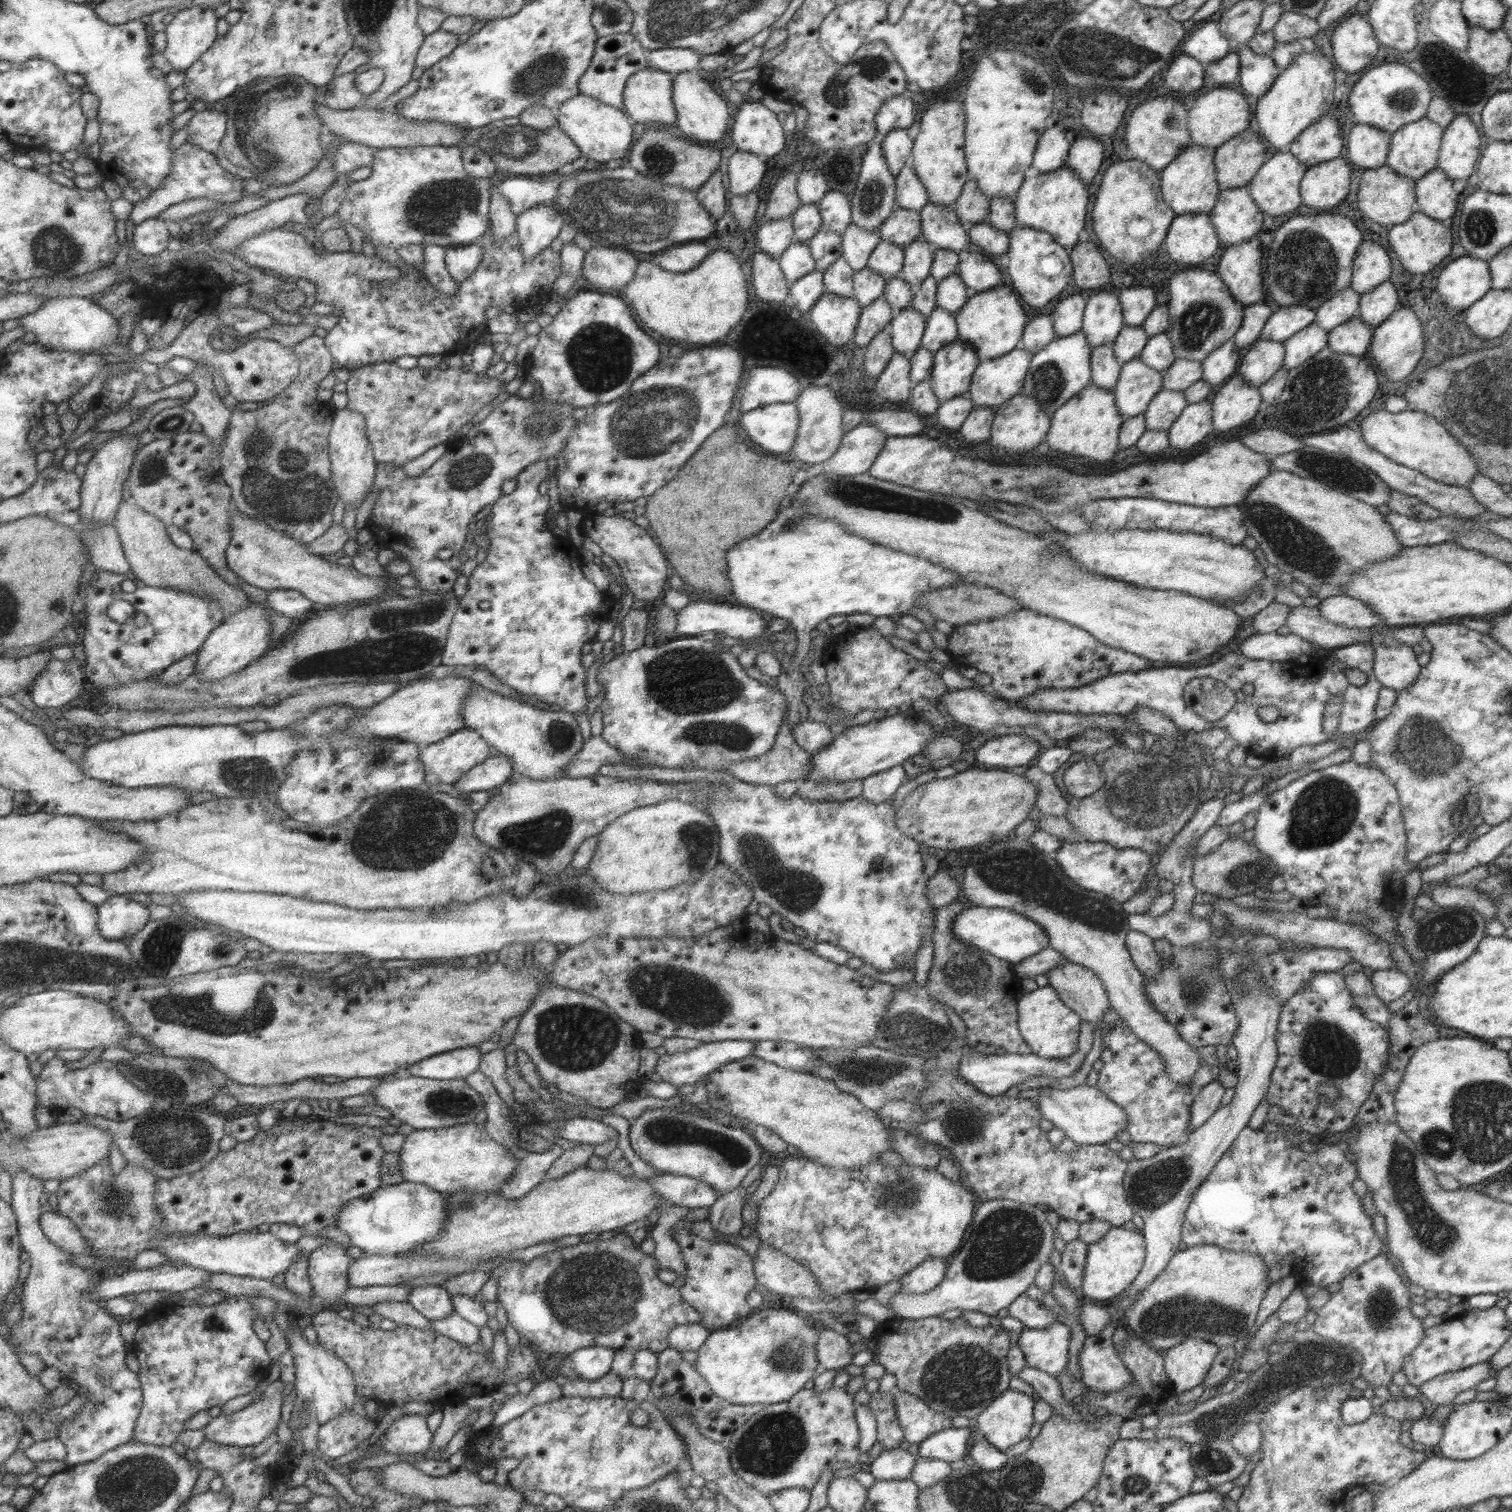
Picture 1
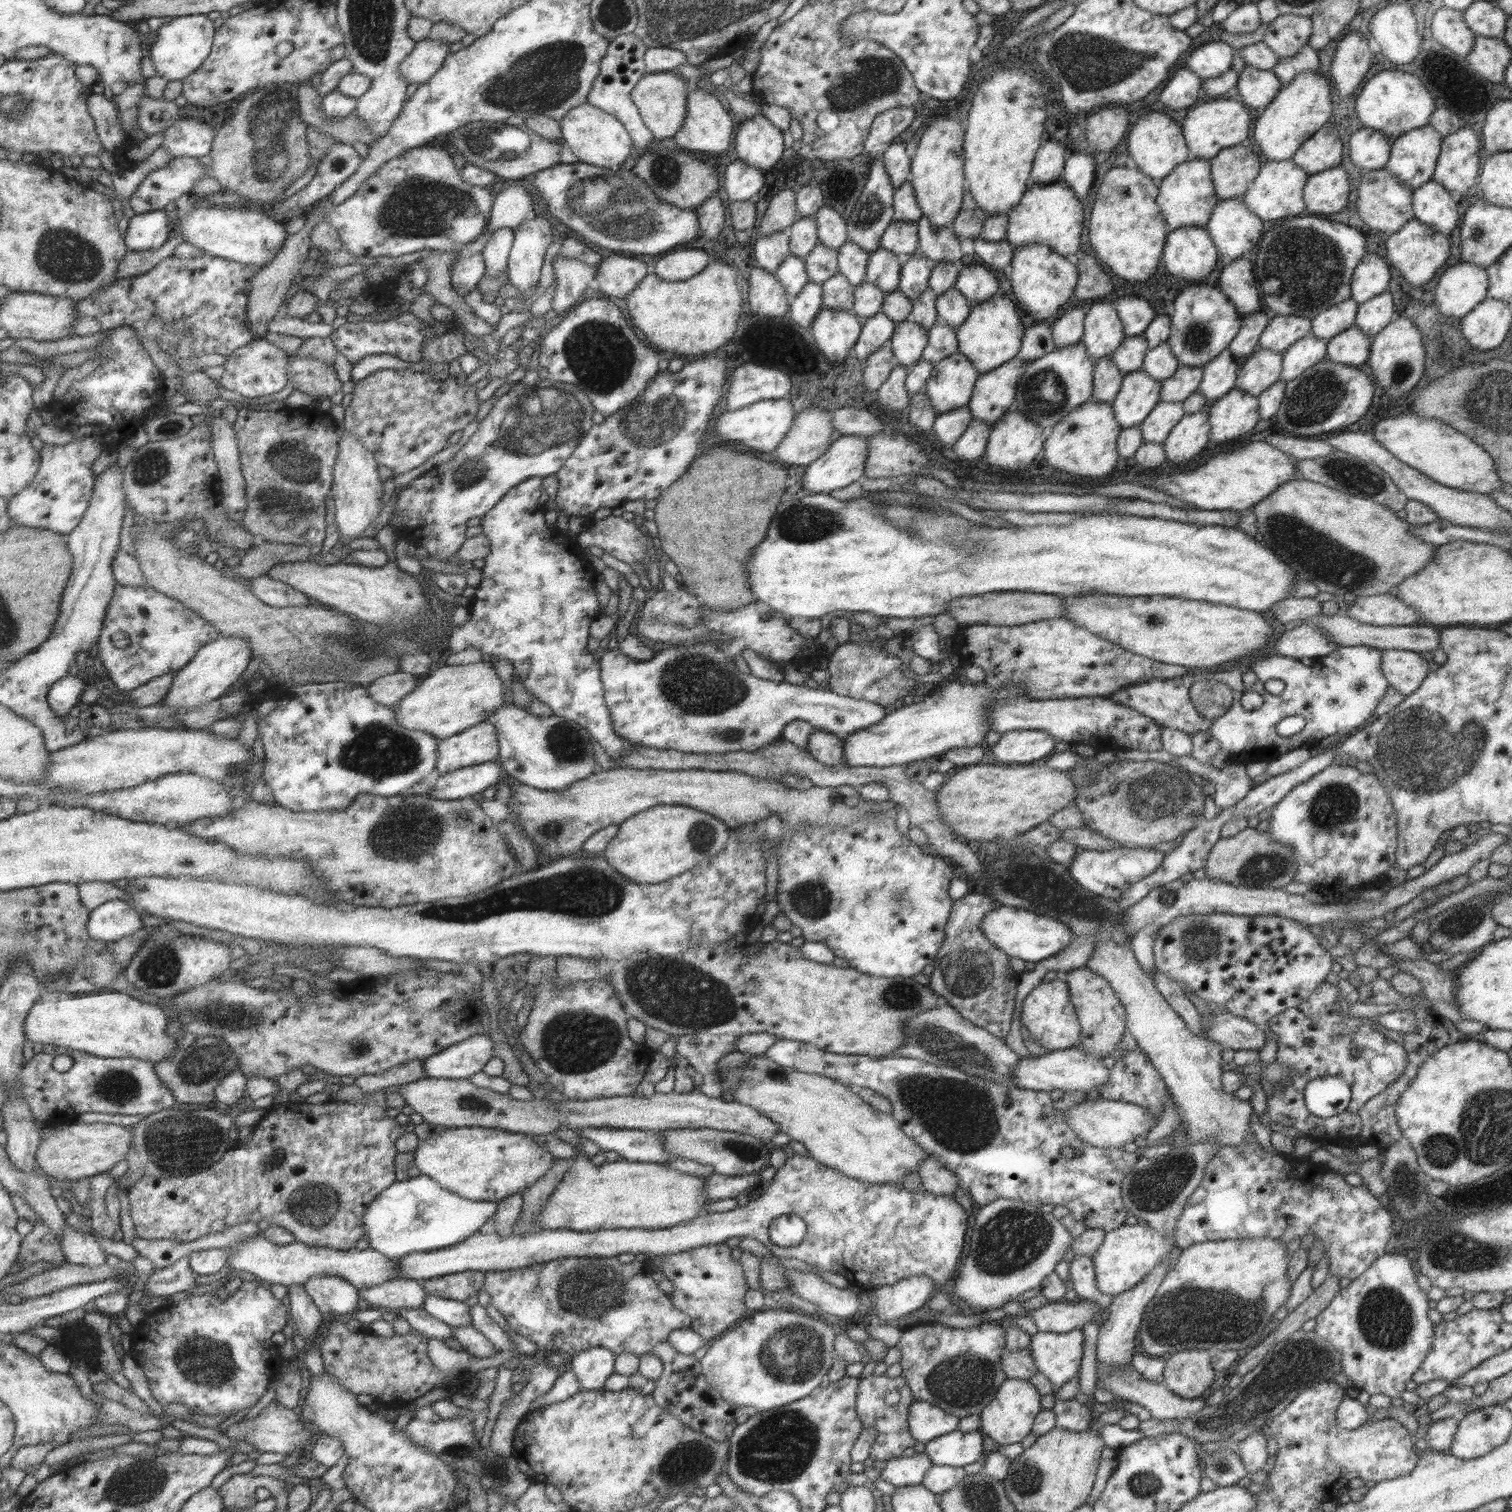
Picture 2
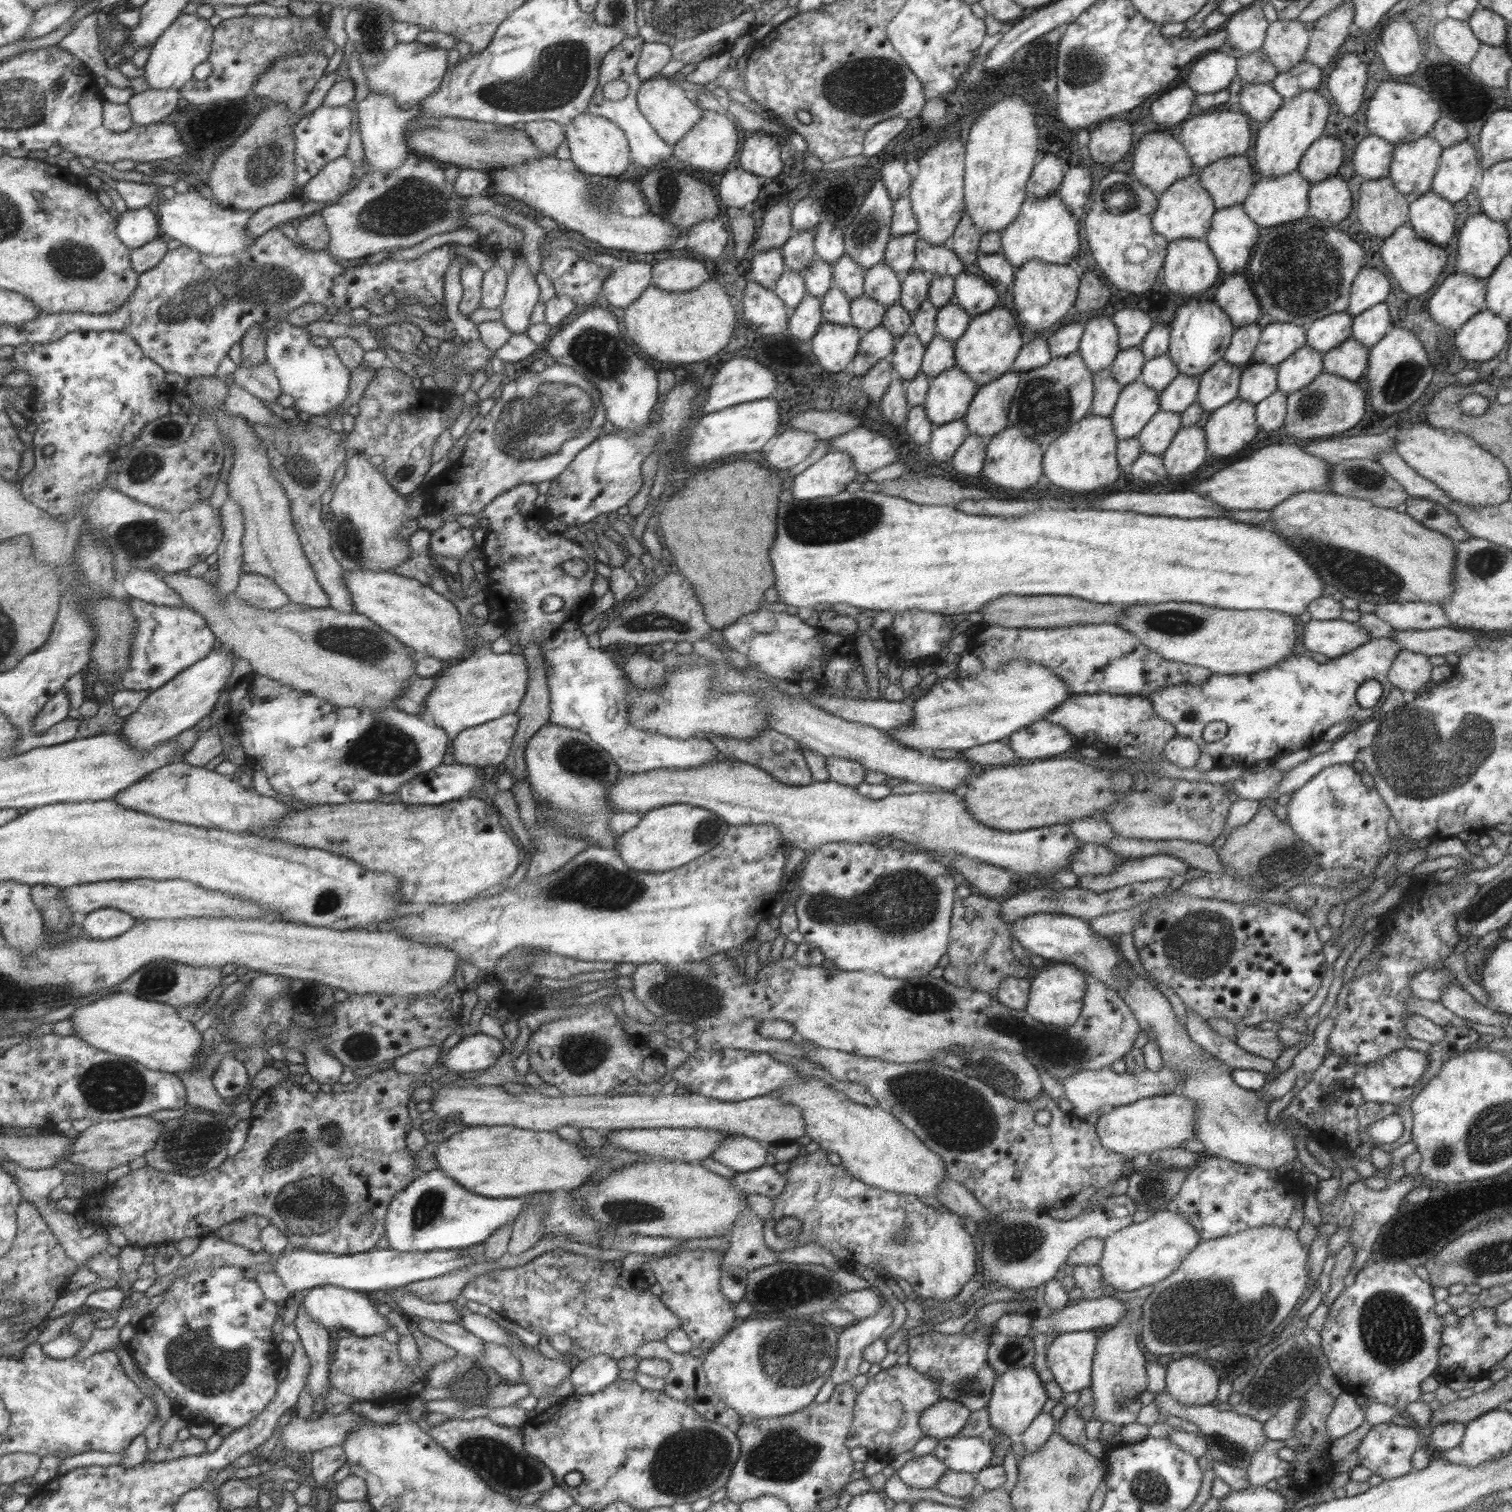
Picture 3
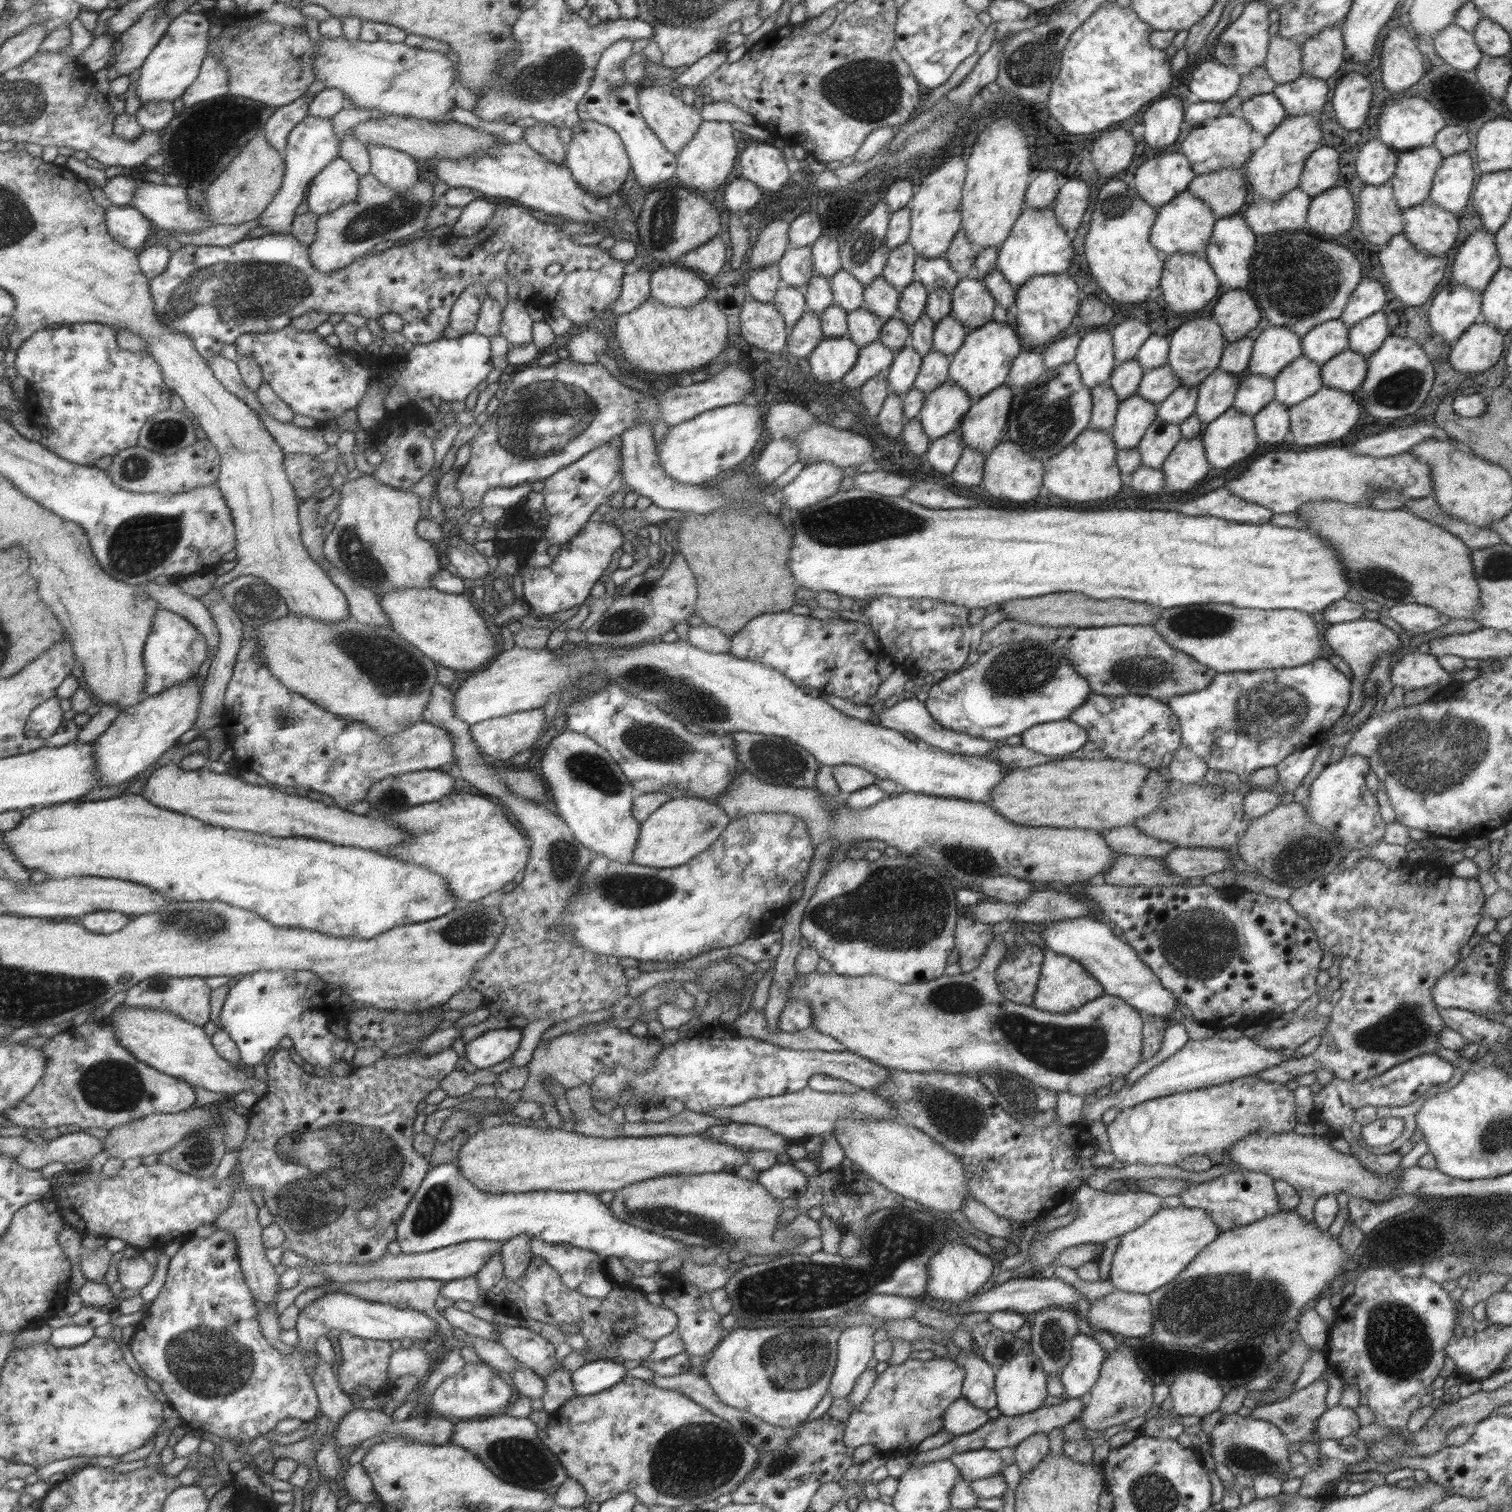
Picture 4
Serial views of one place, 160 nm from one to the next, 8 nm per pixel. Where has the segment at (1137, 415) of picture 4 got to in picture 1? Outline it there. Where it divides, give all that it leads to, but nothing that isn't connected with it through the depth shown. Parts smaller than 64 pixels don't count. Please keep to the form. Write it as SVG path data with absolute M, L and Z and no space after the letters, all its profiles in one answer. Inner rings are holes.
M1138 357L1121 364L1117 382L1112 388L1112 392L1115 395L1117 412L1119 412L1123 418L1133 418L1133 416L1137 416L1137 414L1144 414L1153 396L1162 388L1162 373L1162 371L1149 368L1149 366Z

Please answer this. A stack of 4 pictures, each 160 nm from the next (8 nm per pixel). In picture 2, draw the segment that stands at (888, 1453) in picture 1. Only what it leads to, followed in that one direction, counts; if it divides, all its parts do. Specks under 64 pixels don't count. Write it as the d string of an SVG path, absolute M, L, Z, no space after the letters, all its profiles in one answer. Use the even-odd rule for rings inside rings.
M914 1453L909 1457L891 1457L879 1472L885 1482L895 1486L919 1484L932 1462L924 1453Z

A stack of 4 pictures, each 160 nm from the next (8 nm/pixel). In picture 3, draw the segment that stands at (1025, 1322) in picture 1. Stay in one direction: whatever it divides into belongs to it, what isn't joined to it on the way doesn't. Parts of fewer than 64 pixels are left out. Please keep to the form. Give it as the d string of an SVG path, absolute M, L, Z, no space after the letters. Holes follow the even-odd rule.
M1079 1298L1075 1304L1064 1306L1058 1313L1036 1317L1030 1322L1029 1336L1057 1332L1091 1331L1100 1326L1113 1326L1123 1317L1126 1306L1113 1298Z

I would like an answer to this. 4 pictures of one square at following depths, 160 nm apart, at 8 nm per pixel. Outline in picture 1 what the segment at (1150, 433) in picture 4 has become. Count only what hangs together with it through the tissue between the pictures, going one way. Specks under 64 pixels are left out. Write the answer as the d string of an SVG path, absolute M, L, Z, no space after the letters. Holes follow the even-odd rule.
M1161 388L1149 402L1143 416L1147 430L1168 430L1187 405L1184 392Z

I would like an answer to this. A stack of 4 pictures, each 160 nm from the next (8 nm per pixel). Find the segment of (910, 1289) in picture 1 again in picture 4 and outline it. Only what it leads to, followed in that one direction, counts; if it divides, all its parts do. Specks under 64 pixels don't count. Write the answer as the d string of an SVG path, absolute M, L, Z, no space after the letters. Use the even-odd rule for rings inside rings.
M873 1325L841 1328L836 1340L836 1364L828 1392L833 1399L847 1396L855 1379L868 1368L873 1359Z

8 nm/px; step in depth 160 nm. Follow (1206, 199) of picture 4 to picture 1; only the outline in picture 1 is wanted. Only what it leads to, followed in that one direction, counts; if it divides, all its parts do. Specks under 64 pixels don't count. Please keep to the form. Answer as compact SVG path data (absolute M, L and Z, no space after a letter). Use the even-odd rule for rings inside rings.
M1247 127L1214 148L1218 187L1220 189L1247 187L1264 162L1263 138Z

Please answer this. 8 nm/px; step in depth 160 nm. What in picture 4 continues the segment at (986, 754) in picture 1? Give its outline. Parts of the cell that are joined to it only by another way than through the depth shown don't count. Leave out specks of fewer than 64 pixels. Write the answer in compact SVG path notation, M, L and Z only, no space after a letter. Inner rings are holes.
M1068 718L1036 724L1021 732L1021 745L1029 751L1045 756L1061 756L1080 749L1087 734Z

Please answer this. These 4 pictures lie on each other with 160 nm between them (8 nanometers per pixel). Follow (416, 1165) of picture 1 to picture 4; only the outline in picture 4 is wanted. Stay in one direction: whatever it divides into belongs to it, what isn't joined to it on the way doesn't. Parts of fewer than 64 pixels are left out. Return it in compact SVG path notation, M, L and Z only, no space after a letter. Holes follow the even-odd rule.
M503 1122L493 1127L481 1127L461 1143L454 1160L458 1171L481 1192L505 1194L506 1192L529 1192L530 1190L553 1190L555 1192L585 1191L590 1193L613 1192L625 1185L672 1174L701 1174L702 1172L734 1173L746 1163L749 1151L737 1150L720 1140L708 1138L706 1134L627 1136L617 1138L597 1138L583 1136L575 1131L550 1127L535 1128Z

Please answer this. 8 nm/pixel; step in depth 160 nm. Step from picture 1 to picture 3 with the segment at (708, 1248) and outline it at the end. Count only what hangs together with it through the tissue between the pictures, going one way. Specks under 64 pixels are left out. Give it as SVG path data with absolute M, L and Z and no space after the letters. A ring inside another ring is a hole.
M681 1250L669 1256L653 1258L641 1266L641 1271L653 1272L654 1283L661 1285L660 1302L680 1318L683 1329L697 1349L711 1349L724 1334L737 1323L734 1305L719 1290L719 1272L723 1263L723 1252L710 1250Z

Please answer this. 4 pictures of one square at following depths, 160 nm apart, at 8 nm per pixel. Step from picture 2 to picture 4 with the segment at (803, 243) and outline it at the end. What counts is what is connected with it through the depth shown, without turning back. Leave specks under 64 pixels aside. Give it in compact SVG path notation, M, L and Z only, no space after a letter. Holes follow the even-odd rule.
M788 246L777 266L782 284L804 289L814 275L810 246Z

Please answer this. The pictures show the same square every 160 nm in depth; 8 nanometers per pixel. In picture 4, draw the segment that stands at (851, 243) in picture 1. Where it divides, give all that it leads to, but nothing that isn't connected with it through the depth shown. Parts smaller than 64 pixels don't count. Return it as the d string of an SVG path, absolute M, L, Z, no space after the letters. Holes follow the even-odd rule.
M840 269L828 282L834 303L843 307L847 313L864 306L862 298L864 286L859 284L849 272Z

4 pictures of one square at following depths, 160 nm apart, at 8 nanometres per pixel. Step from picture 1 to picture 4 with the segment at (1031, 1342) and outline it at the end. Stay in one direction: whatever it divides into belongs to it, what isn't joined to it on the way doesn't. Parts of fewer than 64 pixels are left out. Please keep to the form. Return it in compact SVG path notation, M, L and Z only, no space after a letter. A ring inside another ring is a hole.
M1077 1333L1069 1341L1071 1360L1061 1370L1059 1379L1065 1398L1085 1398L1098 1378L1107 1354L1097 1340L1087 1334Z

